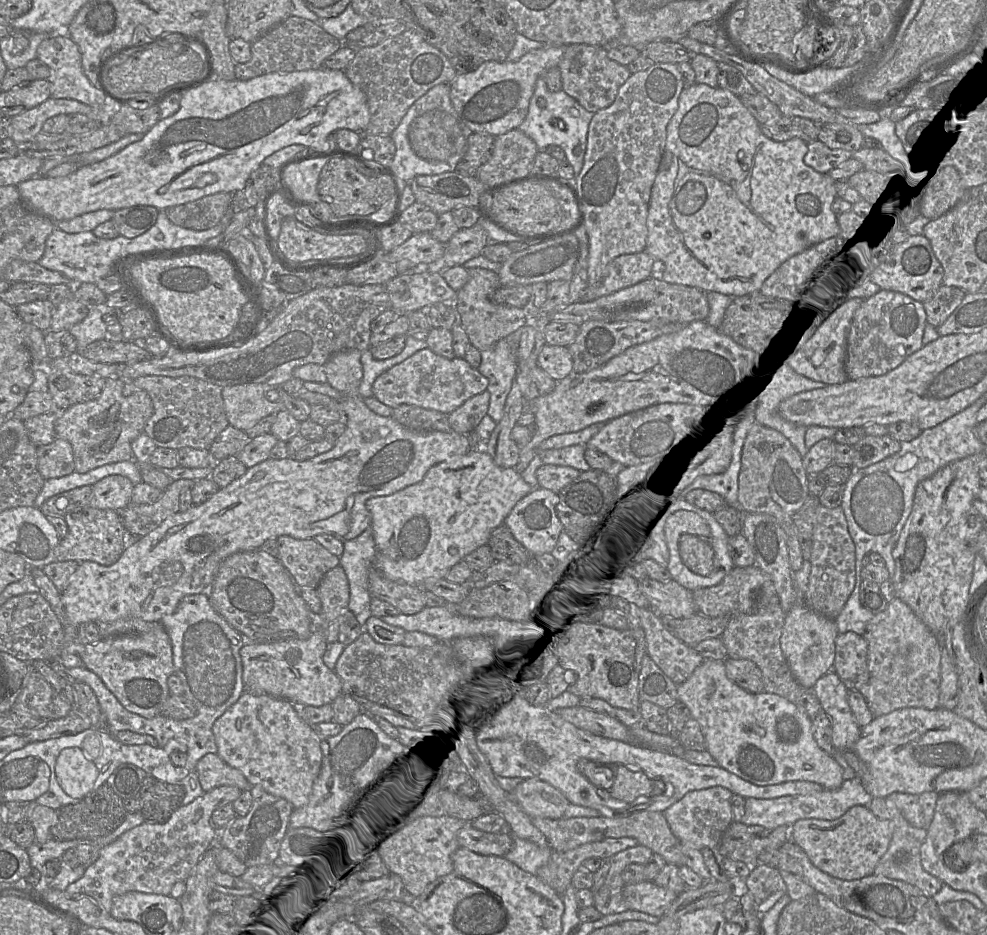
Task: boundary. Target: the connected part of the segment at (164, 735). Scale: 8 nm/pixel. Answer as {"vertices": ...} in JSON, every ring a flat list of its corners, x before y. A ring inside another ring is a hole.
{"vertices":[[207,593,185,596,180,601,175,612,171,615,163,616,160,622,171,639,174,674,176,674,182,682,184,696,189,699,197,709,197,713,194,717,186,720,174,720,163,715,158,715,151,719,147,719,128,711,105,686,102,680,84,665,81,667,69,668,68,673,74,680,83,682,91,687,106,721,107,730,110,733,129,730,139,734,147,734,153,736,157,740,158,746,161,748,163,748,170,740,175,739,181,744,187,746,184,759,178,765,185,766,190,771,196,772,197,763,202,757,209,753,216,754,218,752,213,734,213,725,215,721,222,716,223,713,233,705,245,691,240,649,249,642,247,642,238,631,231,627,229,623,218,614,212,606]]}

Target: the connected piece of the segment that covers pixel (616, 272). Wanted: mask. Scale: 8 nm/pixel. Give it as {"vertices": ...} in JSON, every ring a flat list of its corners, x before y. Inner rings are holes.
{"vertices":[[642,251,613,259,605,268,602,279,581,292,578,302,587,302,633,286,651,277,654,258]]}

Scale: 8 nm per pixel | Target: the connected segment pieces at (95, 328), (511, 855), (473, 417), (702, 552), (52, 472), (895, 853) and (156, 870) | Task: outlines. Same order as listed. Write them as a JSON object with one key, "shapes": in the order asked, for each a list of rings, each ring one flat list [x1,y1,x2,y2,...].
{"shapes":[[[105,303,98,306,90,306,87,317,70,328,70,333,77,340,77,351,81,354,90,343,107,337,106,323,102,319,102,314,105,311,107,311]],[[514,837,513,846,504,857,522,870,536,874,549,861,553,852,550,846,539,846,529,840]],[[488,390,466,400,448,416,452,430,459,434,470,434,475,431,487,414,490,401]],[[685,535,679,541,679,554,693,573,704,578,715,574,715,551,709,539]],[[57,438,37,448,37,466,45,480,73,473,76,470,72,445,67,440]],[[874,797,869,804,869,809,875,816,892,822,890,845,876,865,874,873,904,881,921,888,931,896,935,895,941,889,943,882,923,869,920,856,920,848,926,839,927,829,913,827,892,803,887,803,885,798]],[[223,785,205,792,188,805,182,805,164,823,142,824,127,830,114,842,104,847,97,860,89,865,83,876,71,883,65,889,67,898,88,896,97,902,105,911,110,913,112,900,115,896,130,891,149,894,170,895,173,885,178,881,185,881,203,854,216,842,219,842,219,832,213,827,212,813,221,804,233,803,242,793,236,786]]]}

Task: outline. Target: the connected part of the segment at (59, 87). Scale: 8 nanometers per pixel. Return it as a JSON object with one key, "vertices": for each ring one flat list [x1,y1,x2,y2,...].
{"vertices":[[66,33,49,35,38,46,37,59,52,69,50,97,77,100,93,108,108,108,109,104,99,85,93,85,83,71,78,45]]}

